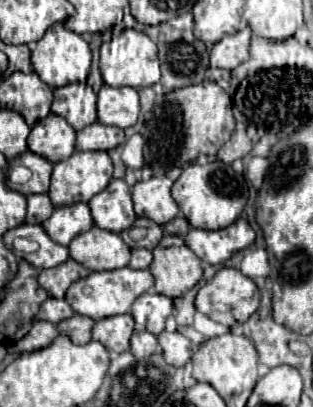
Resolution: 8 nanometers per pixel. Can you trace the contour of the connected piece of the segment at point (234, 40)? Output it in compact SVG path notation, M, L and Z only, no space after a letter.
M243 28L237 34L231 34L221 42L217 42L211 48L211 66L225 70L237 68L241 62L249 58L249 40L251 40L251 30Z

